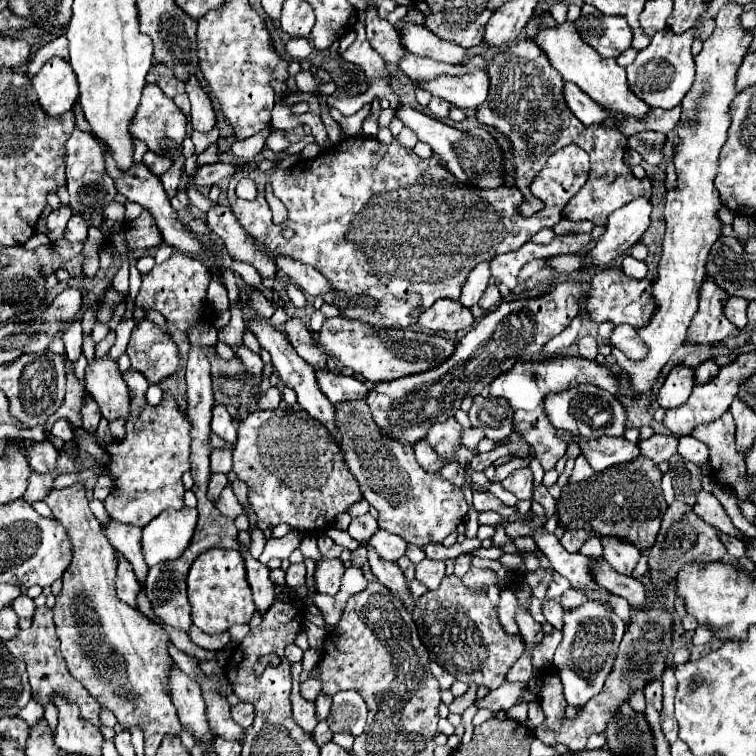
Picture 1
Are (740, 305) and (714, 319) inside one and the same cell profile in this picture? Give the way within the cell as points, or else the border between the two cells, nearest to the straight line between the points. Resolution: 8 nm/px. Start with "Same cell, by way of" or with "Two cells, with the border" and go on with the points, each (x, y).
Two cells, with the border (729, 297), (724, 304), (724, 314), (727, 316), (727, 319), (731, 321), (731, 323), (734, 323), (737, 326), (737, 329), (739, 330)

